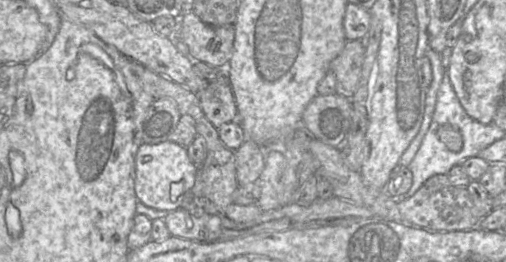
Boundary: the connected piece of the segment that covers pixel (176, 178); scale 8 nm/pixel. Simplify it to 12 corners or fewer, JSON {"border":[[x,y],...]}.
{"border":[[143,143],[138,201],[175,211],[196,182],[186,147]]}

